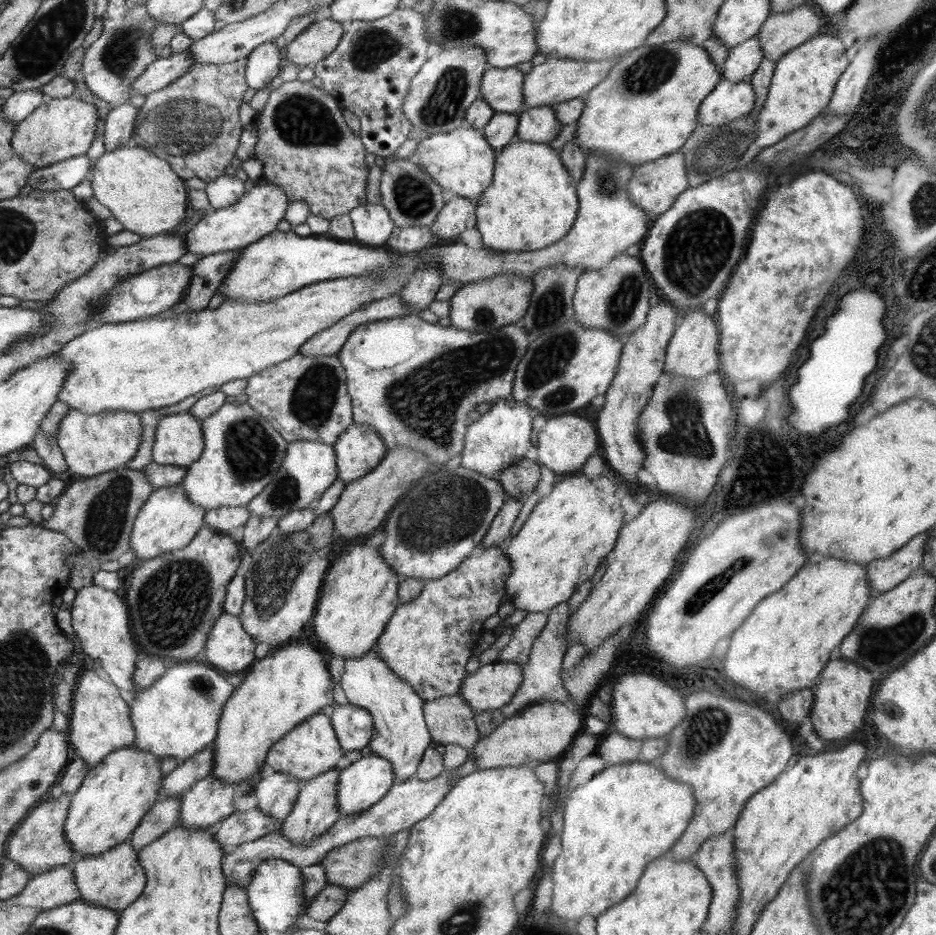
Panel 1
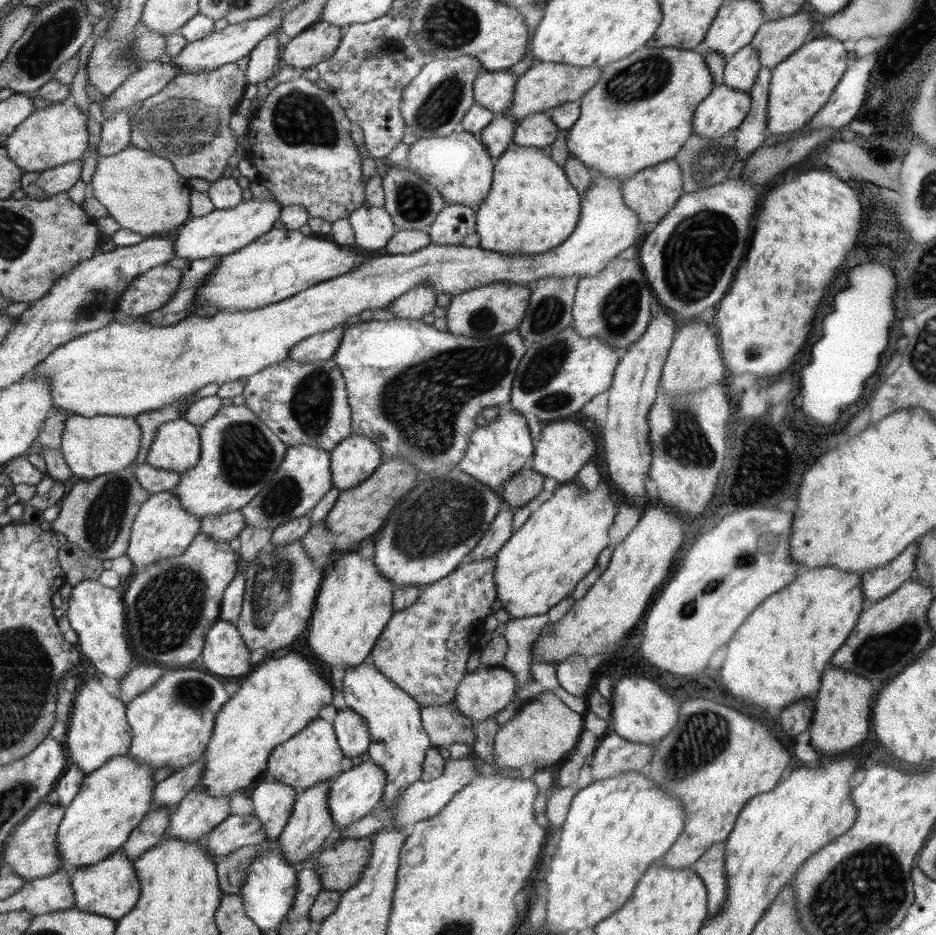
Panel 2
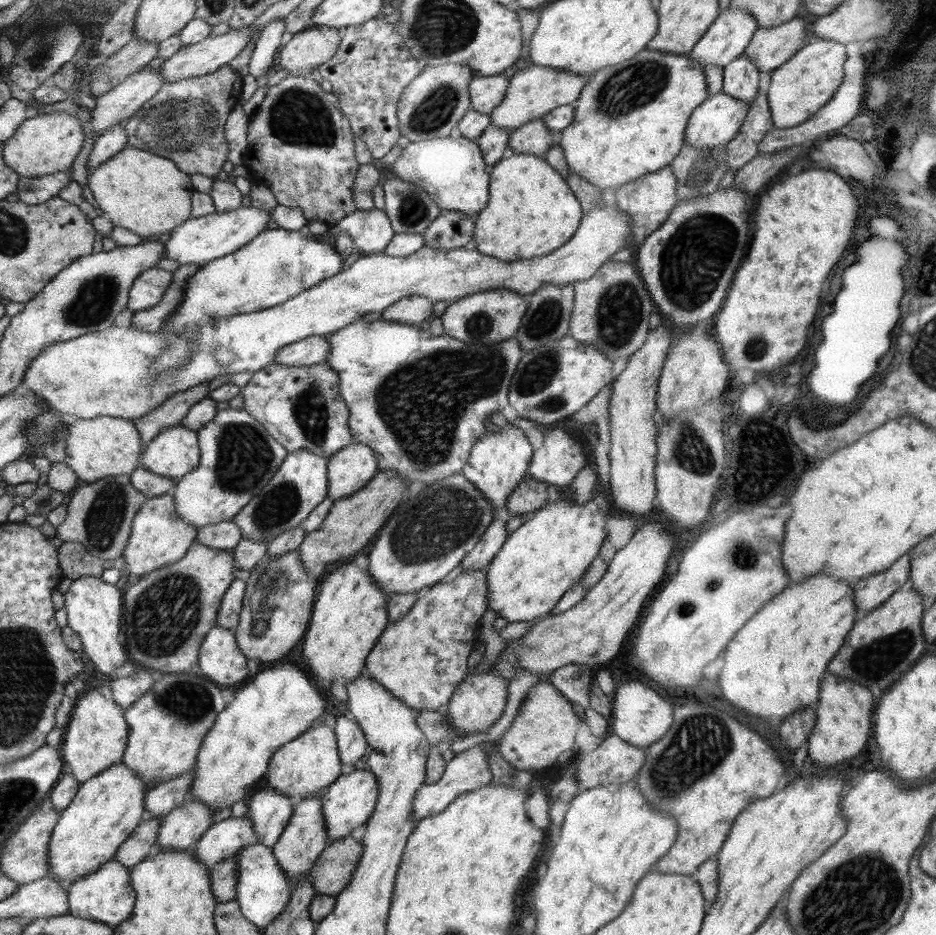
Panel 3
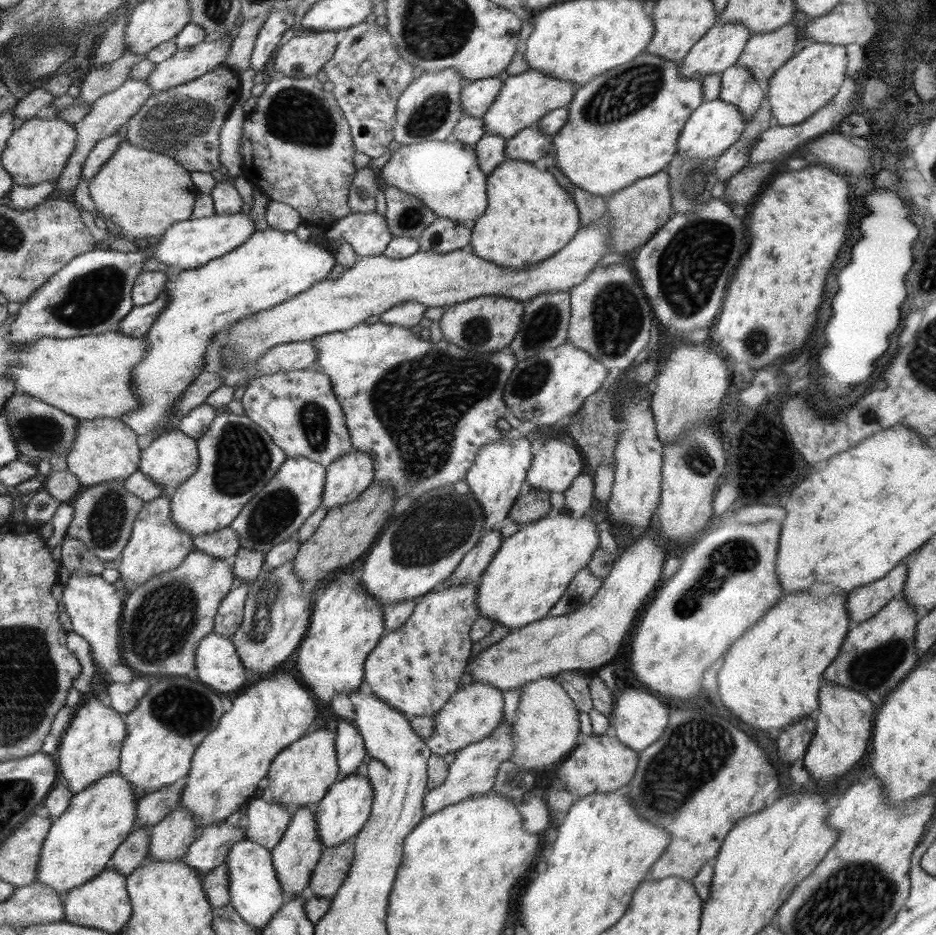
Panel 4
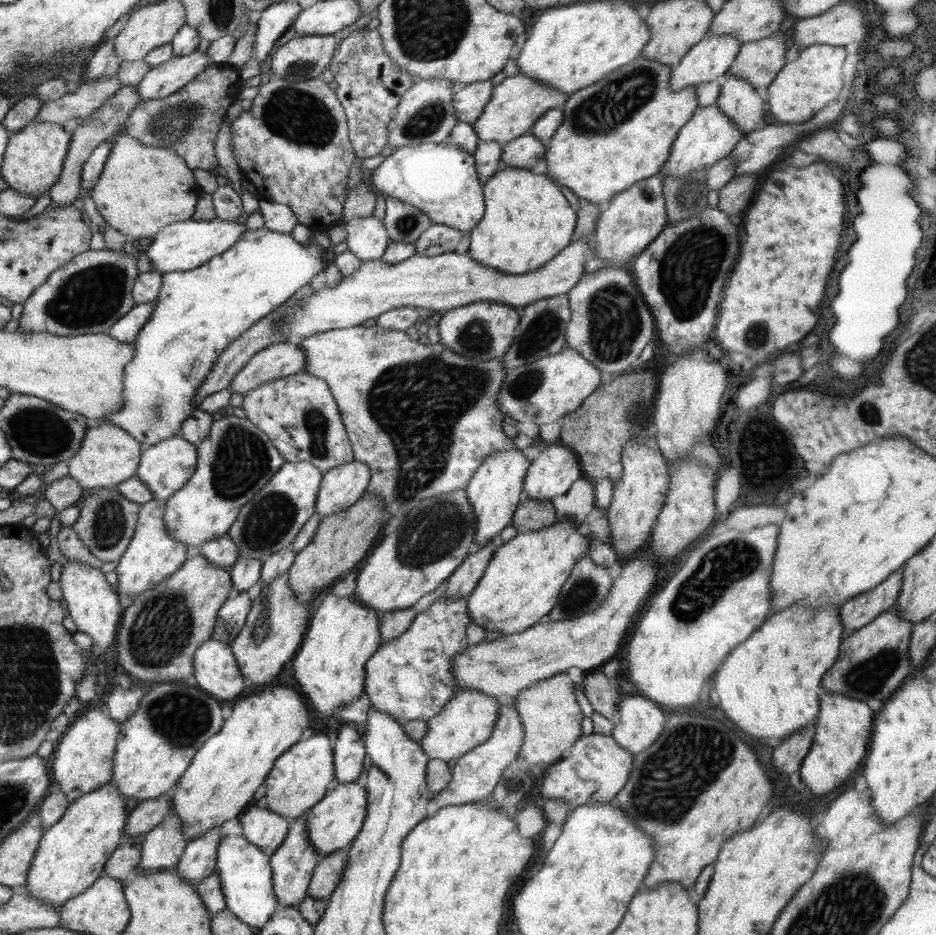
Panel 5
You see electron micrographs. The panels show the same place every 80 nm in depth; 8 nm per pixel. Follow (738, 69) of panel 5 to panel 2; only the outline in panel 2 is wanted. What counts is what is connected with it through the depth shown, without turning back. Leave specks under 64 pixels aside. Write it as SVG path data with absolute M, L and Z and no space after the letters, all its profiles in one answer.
M799 11L792 16L767 20L762 24L751 42L761 66L773 69L788 58L806 42L814 22L809 13Z

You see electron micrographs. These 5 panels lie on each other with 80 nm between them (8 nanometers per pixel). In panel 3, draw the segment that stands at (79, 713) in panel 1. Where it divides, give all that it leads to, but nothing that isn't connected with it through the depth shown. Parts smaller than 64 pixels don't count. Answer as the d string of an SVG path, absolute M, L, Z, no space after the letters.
M89 689L82 698L76 698L71 719L65 727L63 742L58 750L66 766L70 766L72 776L80 783L92 779L100 771L106 770L109 766L121 762L128 740L128 723L125 721L125 709L120 708L114 700L106 699L98 690Z

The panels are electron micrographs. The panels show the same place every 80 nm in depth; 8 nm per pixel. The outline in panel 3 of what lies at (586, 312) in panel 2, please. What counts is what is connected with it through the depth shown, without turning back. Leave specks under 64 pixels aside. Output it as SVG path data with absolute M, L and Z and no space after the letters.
M606 261L588 280L573 283L574 302L570 317L570 337L594 346L606 359L630 359L644 345L649 332L649 318L657 310L637 267L631 262Z

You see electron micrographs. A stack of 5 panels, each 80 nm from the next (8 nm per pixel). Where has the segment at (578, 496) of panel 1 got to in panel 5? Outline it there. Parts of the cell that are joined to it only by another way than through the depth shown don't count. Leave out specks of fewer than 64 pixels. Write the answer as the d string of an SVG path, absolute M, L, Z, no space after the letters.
M570 520L556 521L542 530L518 533L512 540L503 543L490 559L482 578L467 598L470 619L491 632L503 635L524 632L529 626L543 620L556 607L562 585L570 576L572 567L584 555L588 555L590 534L578 532L578 525Z

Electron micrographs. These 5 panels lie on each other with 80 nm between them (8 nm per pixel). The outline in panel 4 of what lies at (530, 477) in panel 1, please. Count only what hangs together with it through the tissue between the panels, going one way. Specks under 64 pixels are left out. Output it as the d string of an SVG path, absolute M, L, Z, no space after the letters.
M525 487L510 509L508 517L522 526L546 516L550 510L548 491Z

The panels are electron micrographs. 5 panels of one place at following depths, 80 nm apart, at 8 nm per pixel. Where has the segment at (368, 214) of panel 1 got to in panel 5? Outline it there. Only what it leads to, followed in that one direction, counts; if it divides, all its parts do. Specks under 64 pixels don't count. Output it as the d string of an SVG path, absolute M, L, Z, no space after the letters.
M357 216L346 223L347 246L361 262L381 258L391 241L383 222L373 216Z

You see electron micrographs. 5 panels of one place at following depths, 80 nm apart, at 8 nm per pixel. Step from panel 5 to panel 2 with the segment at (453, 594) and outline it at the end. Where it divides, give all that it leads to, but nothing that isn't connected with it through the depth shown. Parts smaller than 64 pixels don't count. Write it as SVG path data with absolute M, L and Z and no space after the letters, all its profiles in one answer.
M515 510L500 511L490 524L484 536L478 541L478 544L472 549L470 558L473 561L492 559L493 556L506 544L506 541L512 536L513 518Z

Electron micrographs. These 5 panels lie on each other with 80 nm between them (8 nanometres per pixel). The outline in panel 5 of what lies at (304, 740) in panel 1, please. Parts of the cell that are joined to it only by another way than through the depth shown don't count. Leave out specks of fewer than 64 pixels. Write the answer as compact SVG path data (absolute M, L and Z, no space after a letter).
M316 733L306 741L298 741L284 754L276 758L268 773L264 786L268 788L264 797L254 802L258 808L268 808L284 818L298 819L320 802L325 789L335 778L334 755L328 735Z

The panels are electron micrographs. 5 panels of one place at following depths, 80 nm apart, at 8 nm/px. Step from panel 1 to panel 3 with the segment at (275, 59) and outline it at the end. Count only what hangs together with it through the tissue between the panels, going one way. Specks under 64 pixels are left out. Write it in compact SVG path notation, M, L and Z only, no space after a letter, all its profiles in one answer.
M275 19L262 27L249 63L250 76L258 78L258 76L266 75L268 68L275 60L274 56L278 48L282 46L280 40L284 32L286 29L283 19Z

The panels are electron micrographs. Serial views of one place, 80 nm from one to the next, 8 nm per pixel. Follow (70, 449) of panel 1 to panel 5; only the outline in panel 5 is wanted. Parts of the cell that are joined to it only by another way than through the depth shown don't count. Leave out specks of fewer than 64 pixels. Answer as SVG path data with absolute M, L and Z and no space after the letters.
M108 420L98 427L87 427L80 450L67 461L69 475L76 479L82 488L106 488L115 486L136 475L142 452L140 442L126 430Z

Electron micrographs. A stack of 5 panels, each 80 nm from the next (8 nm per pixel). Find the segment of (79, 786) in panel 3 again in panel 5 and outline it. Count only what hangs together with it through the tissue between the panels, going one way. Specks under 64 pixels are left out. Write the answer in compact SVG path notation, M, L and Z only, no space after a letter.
M113 782L80 795L74 803L68 803L62 791L52 790L40 806L38 817L46 830L34 853L23 890L58 908L69 898L82 894L101 878L106 861L126 835L129 816L125 797Z

